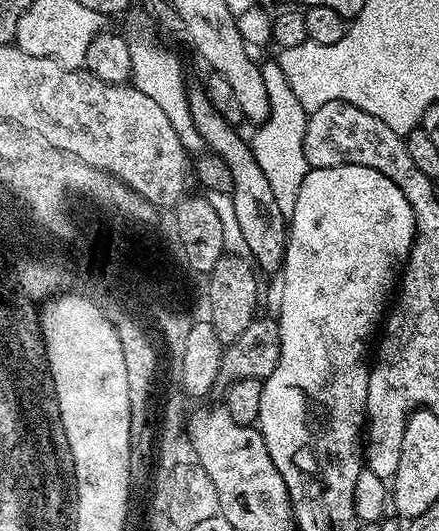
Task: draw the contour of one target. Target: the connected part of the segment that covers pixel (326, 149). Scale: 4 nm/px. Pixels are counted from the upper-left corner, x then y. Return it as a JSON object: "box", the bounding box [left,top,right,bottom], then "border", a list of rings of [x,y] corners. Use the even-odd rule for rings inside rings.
{"box":[304,102,403,171],"border":[[[325,102],[310,113],[317,117],[317,121],[307,120],[304,135],[304,153],[310,168],[361,165],[383,171],[389,163],[396,160],[396,149],[402,148],[403,143],[397,133],[391,131],[381,120],[346,102]]]}

